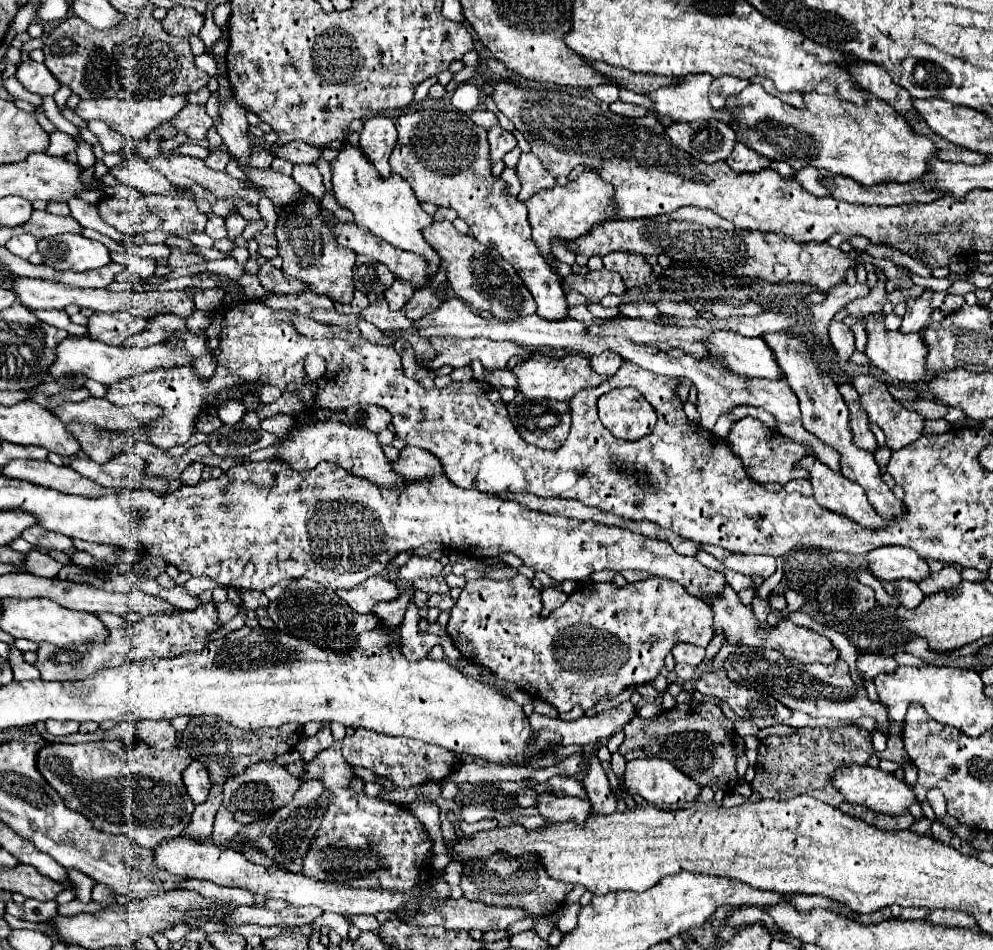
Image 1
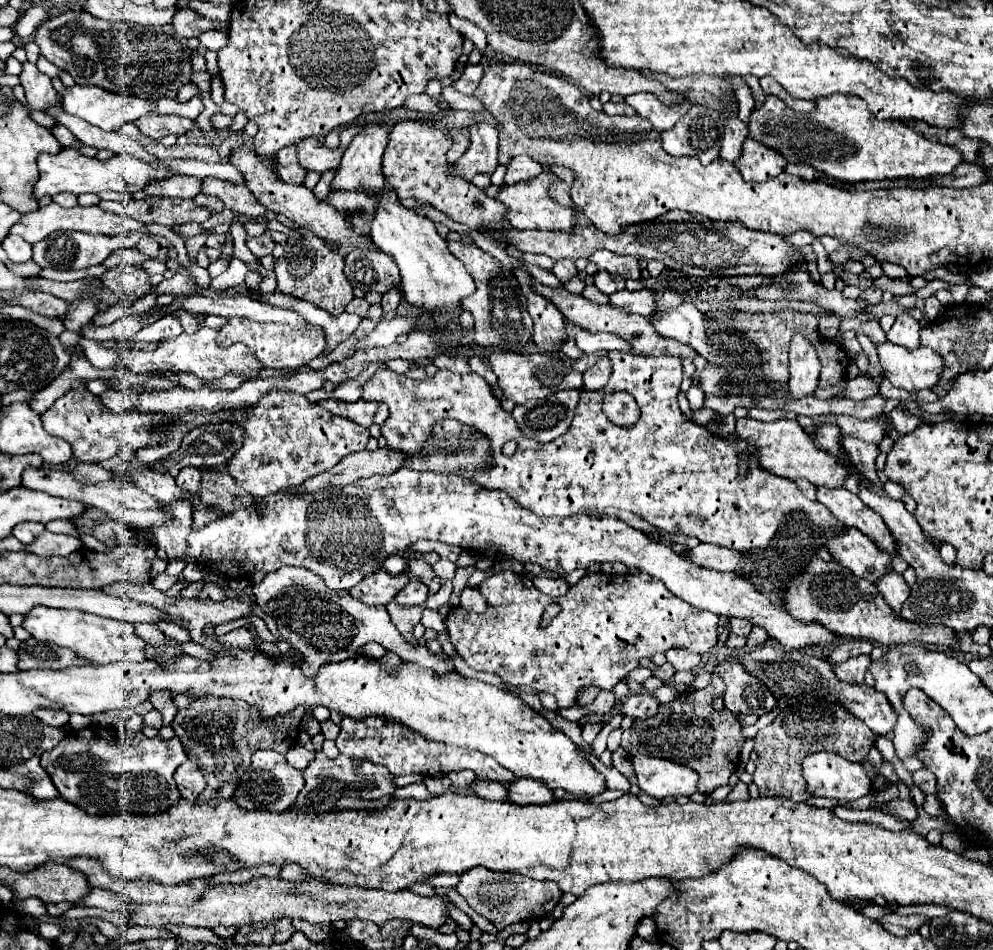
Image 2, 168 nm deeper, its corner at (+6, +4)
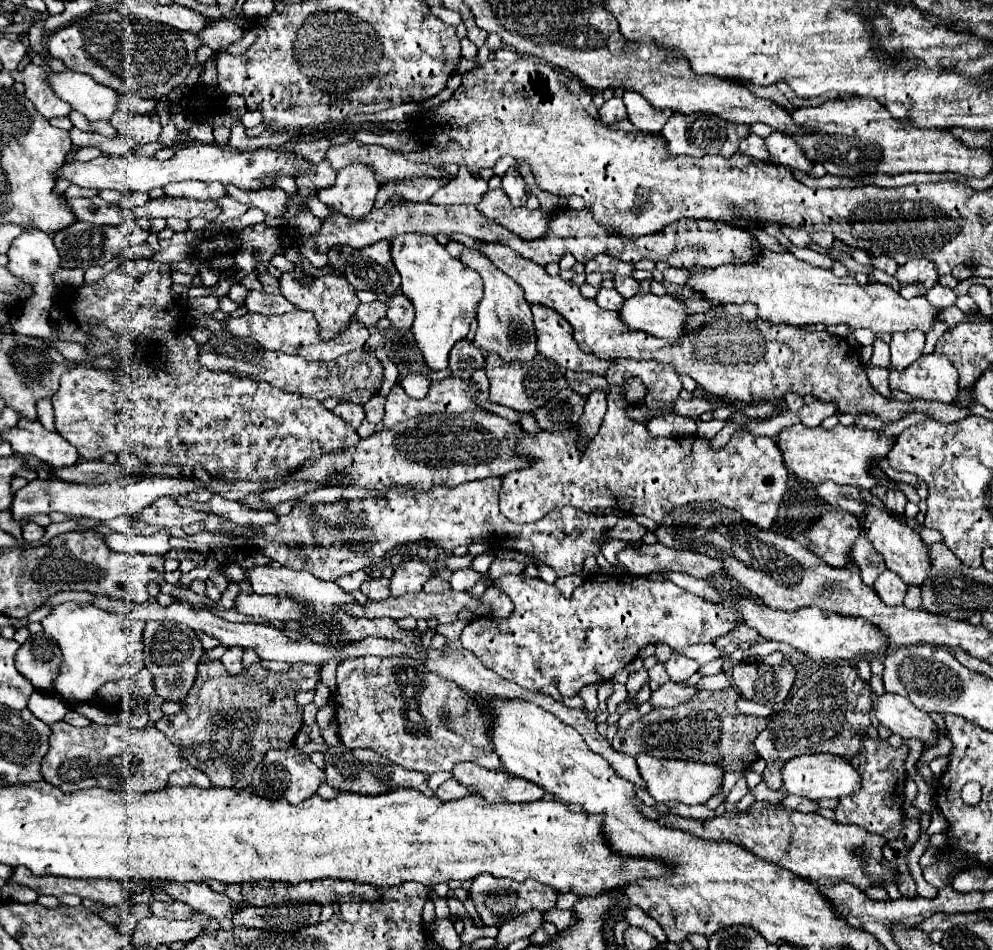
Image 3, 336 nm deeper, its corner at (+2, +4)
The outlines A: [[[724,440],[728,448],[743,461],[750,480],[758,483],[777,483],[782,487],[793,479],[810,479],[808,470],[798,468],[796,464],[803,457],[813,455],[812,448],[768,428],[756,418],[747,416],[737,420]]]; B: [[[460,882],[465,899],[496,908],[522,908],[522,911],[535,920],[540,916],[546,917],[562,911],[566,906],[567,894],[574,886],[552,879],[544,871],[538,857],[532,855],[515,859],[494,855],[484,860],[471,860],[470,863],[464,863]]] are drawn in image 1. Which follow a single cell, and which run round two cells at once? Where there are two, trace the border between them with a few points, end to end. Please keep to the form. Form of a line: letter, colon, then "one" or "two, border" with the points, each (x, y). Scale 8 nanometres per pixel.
A: one
B: one

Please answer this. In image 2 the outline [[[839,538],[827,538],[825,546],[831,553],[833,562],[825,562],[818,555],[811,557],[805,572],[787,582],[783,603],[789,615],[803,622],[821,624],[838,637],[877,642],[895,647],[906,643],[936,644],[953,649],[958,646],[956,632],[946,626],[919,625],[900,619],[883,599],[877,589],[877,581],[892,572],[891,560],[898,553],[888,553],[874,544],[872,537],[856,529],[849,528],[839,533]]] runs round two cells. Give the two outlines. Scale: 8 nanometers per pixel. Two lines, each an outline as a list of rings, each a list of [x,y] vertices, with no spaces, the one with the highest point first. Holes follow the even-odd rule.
[[[849,528],[839,533],[839,538],[827,538],[825,546],[835,561],[853,572],[854,576],[864,578],[872,583],[887,573],[892,572],[891,560],[898,553],[888,553],[874,544],[872,537],[863,534],[856,529]]]
[[[818,555],[811,557],[801,576],[787,582],[783,603],[793,618],[821,624],[838,637],[852,638],[858,642],[865,640],[889,647],[906,643],[936,644],[947,649],[958,646],[956,632],[951,628],[919,625],[896,617],[879,593],[876,583],[854,576],[840,562],[825,562]]]

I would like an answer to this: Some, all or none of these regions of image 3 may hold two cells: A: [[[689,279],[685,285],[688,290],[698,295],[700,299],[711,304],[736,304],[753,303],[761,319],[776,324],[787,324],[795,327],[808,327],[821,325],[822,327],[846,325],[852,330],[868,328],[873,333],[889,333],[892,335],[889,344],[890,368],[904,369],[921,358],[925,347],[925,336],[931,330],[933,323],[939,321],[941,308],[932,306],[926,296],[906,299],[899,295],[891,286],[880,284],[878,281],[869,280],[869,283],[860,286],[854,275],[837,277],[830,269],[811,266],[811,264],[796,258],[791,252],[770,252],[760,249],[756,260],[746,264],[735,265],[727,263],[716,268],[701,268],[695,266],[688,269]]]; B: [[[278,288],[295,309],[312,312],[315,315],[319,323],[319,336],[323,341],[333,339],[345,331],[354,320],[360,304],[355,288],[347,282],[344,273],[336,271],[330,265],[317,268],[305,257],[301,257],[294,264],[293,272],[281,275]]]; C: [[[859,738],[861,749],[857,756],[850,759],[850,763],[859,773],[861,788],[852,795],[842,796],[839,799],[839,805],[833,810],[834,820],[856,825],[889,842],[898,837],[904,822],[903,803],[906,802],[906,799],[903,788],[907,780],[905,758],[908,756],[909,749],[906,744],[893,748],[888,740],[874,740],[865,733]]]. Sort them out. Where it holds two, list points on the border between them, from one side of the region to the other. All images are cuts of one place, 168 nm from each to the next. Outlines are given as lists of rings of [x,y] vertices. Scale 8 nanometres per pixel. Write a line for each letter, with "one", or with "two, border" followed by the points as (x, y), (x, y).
A: two, border (891, 334), (896, 331), (908, 331), (910, 329), (917, 329), (925, 334)
B: one
C: one

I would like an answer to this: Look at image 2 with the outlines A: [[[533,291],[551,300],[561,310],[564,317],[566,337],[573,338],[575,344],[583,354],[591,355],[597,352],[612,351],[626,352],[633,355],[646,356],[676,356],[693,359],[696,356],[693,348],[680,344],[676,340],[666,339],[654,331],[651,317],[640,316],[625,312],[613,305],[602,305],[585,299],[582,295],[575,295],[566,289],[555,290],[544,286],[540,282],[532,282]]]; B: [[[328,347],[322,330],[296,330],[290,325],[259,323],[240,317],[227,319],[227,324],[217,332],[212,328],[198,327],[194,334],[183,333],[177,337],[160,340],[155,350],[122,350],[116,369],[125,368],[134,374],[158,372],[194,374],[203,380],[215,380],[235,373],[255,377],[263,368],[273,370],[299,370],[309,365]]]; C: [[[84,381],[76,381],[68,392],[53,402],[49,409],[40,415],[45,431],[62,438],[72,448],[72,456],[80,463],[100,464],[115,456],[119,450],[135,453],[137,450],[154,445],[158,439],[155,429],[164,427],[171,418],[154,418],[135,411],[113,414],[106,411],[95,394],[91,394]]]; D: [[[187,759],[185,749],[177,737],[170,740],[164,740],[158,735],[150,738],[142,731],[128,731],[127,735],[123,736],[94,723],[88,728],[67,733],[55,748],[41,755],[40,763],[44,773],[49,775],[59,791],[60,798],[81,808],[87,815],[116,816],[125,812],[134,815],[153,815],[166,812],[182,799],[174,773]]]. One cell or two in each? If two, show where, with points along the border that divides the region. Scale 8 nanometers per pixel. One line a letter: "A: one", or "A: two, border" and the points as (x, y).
A: two, border (564, 319), (570, 319), (594, 332), (613, 332), (623, 338), (636, 354)
B: two, border (217, 332), (215, 341), (221, 347), (228, 347), (233, 343), (240, 342), (263, 367)
C: one
D: one

